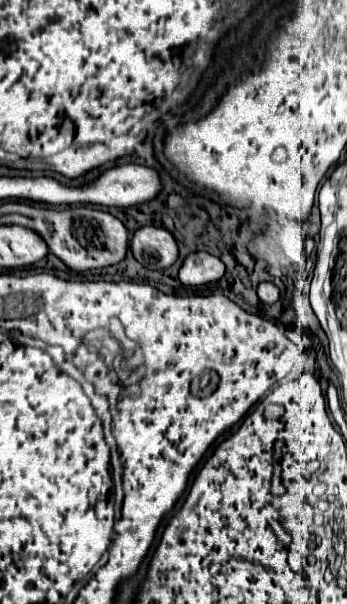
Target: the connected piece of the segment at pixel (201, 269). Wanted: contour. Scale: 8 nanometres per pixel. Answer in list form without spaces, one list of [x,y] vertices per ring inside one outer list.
[[[200,251],[200,253],[190,253],[184,259],[178,277],[184,285],[206,285],[218,281],[224,273],[226,265],[218,257]]]

